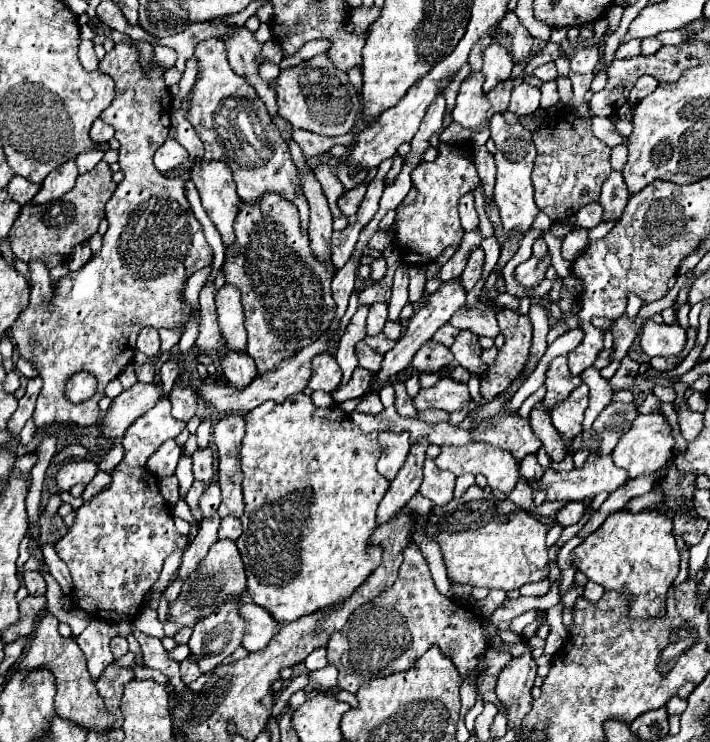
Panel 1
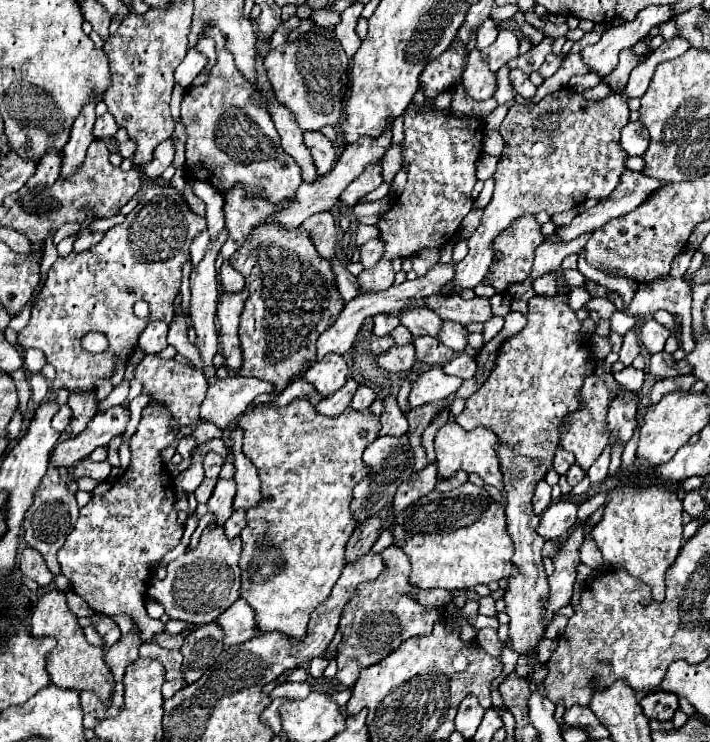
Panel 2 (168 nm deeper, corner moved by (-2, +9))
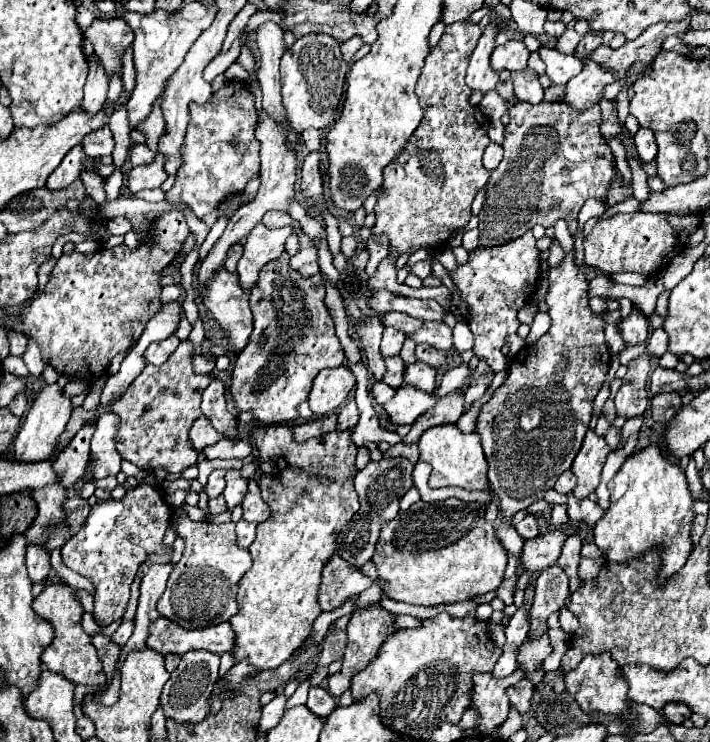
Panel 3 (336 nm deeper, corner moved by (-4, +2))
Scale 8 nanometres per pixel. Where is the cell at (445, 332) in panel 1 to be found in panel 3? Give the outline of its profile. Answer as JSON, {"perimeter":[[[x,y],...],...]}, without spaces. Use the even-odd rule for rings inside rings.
{"perimeter":[[[385,313],[381,317],[381,321],[383,321],[385,327],[395,327],[395,329],[407,333],[407,335],[415,333],[423,325],[423,321],[419,321],[415,317],[409,317],[407,313]]]}

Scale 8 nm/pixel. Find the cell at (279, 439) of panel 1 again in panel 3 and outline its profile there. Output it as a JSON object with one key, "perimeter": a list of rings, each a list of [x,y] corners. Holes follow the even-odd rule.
{"perimeter":[[[287,425],[253,427],[251,443],[259,451],[259,461],[273,461],[277,465],[275,473],[279,479],[259,479],[259,487],[265,503],[271,509],[271,517],[257,525],[257,537],[249,547],[253,555],[253,565],[239,581],[239,609],[229,623],[235,631],[235,649],[231,651],[233,663],[247,659],[249,665],[253,665],[257,671],[265,671],[279,667],[293,655],[293,651],[297,651],[303,645],[303,641],[311,633],[313,621],[321,613],[317,605],[321,569],[329,561],[329,557],[337,553],[335,539],[341,527],[359,511],[359,499],[353,489],[357,447],[351,443],[351,431],[331,431],[323,437],[315,437],[299,445],[293,441],[291,427]]]}

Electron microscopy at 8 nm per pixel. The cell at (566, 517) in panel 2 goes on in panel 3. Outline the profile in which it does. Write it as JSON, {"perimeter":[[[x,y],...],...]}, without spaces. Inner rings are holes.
{"perimeter":[[[549,529],[547,533],[527,539],[519,557],[525,571],[543,571],[551,567],[561,553],[561,547],[567,539],[567,533],[561,529]]]}

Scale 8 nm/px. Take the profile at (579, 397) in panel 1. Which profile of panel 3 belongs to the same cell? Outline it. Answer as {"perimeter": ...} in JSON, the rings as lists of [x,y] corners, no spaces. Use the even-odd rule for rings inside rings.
{"perimeter":[[[587,431],[583,447],[571,465],[571,471],[577,477],[577,487],[573,491],[577,499],[587,499],[589,493],[597,489],[607,455],[609,445],[605,443],[605,437],[595,435],[595,431]]]}

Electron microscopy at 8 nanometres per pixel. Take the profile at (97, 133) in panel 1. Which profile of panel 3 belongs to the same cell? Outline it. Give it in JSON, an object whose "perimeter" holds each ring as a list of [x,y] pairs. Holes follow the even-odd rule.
{"perimeter":[[[101,127],[97,131],[91,131],[85,135],[83,139],[83,149],[89,157],[103,157],[103,155],[111,155],[113,151],[113,135],[109,131],[109,127]]]}

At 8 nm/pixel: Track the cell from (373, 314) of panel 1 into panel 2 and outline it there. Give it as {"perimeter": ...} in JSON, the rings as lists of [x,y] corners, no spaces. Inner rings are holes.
{"perimeter":[[[375,314],[373,316],[373,334],[377,334],[377,336],[389,334],[395,326],[399,326],[399,318],[393,314]]]}

